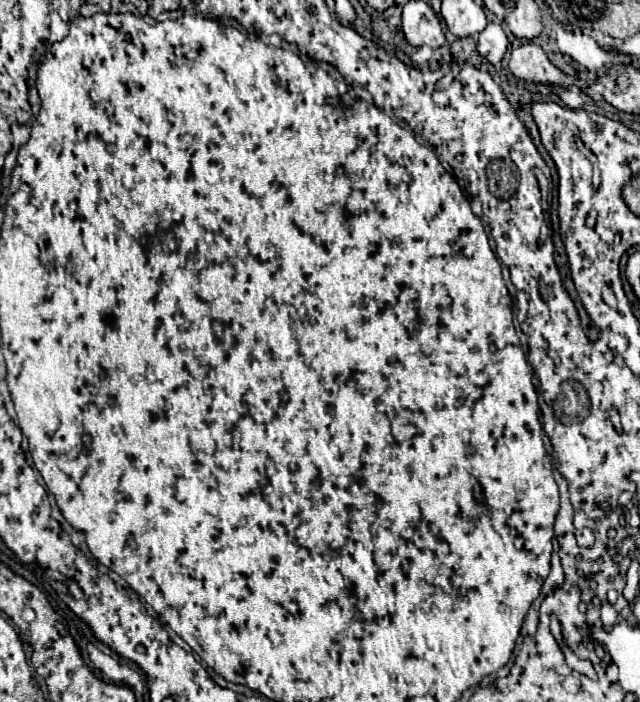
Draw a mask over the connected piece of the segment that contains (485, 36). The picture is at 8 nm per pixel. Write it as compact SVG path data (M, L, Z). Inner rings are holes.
M489 23L477 37L477 51L483 55L491 65L499 67L501 59L507 49L507 35L499 23Z

